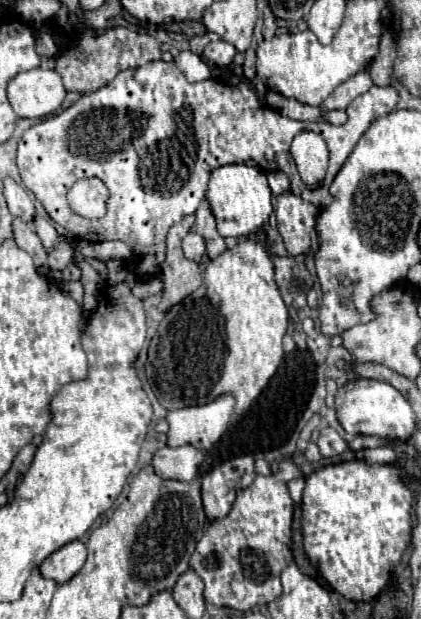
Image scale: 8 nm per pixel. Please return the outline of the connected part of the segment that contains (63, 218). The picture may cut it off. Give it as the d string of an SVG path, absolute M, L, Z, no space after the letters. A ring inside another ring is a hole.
M153 61L137 69L121 71L109 85L101 87L95 93L83 95L69 109L51 115L41 123L29 127L19 141L17 167L25 187L35 193L35 197L41 201L49 217L61 227L65 227L69 233L73 233L75 239L85 239L89 243L119 239L131 247L127 269L135 273L137 279L159 277L161 265L165 261L165 235L169 227L175 221L179 221L183 215L195 213L201 199L205 199L207 181L213 169L227 163L243 163L247 159L253 159L263 171L285 171L291 179L291 191L295 195L301 195L301 199L313 203L317 209L325 209L331 205L331 193L329 193L331 185L323 185L317 191L309 191L301 183L301 177L297 175L297 169L293 167L293 159L289 155L293 137L301 131L315 131L323 135L329 147L329 175L335 177L341 165L345 163L345 159L349 157L349 153L353 151L353 147L357 145L359 137L371 125L371 121L391 113L397 103L399 103L399 93L395 87L373 85L367 93L359 95L347 107L349 119L345 125L335 127L329 123L305 123L305 121L283 117L277 111L269 109L267 105L263 107L253 87L247 81L241 81L237 87L229 87L213 79L189 83L185 75L175 67L175 63ZM79 177L99 177L107 185L109 199L107 199L105 217L85 219L71 211L67 203L67 191Z

